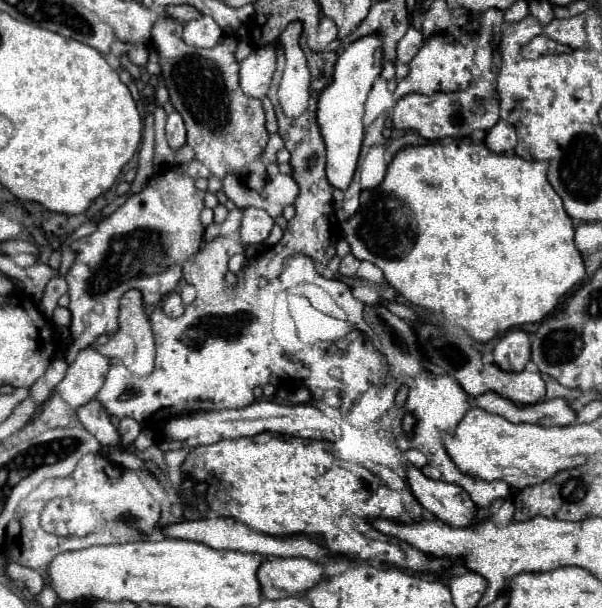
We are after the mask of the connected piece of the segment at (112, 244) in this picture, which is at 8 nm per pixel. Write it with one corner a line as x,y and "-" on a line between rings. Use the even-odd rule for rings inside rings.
169,169
165,175
157,177
159,187
147,187
137,195
129,195
127,201
109,217
101,219
95,233
89,237
77,239
71,243
71,249
77,253
77,259
69,273
65,275
69,285
69,311
71,311
71,337
73,343
65,355
67,363
73,363
77,353
89,345
95,343
99,335
113,335
119,327
119,299
129,289
139,289
143,293
145,305
157,305
167,293
175,289
175,285
181,279
181,267
185,259
195,255
199,251
200,243
205,233
205,227
201,225
199,213
205,207
203,205
203,191
195,187
195,181
177,169
-
163,197
169,197
173,201
171,207
163,205

